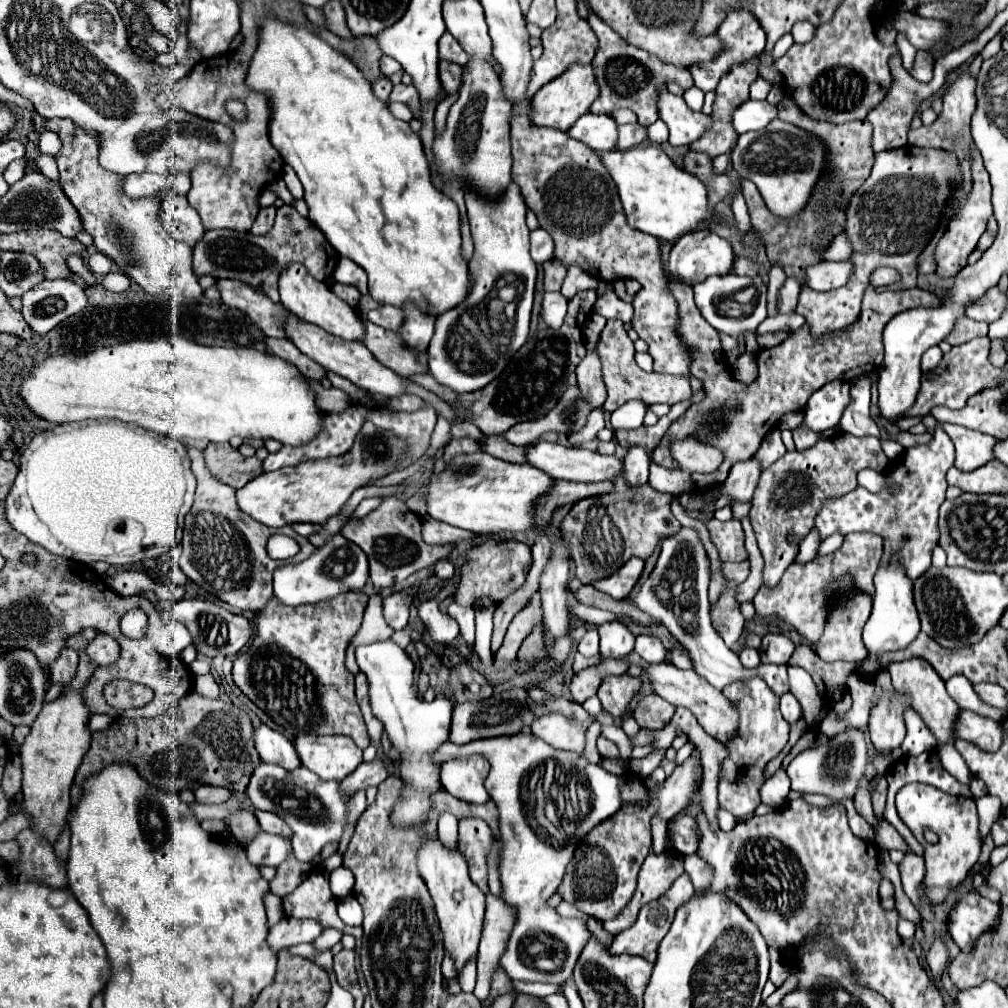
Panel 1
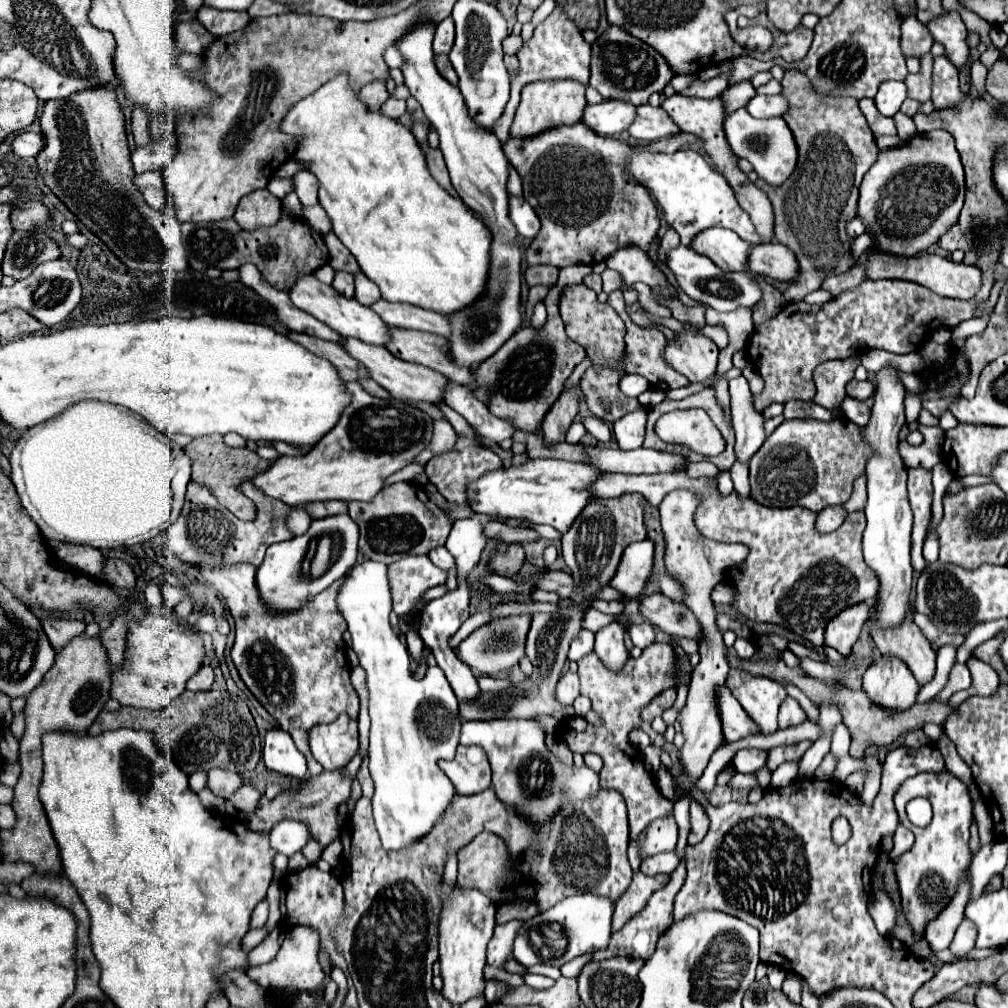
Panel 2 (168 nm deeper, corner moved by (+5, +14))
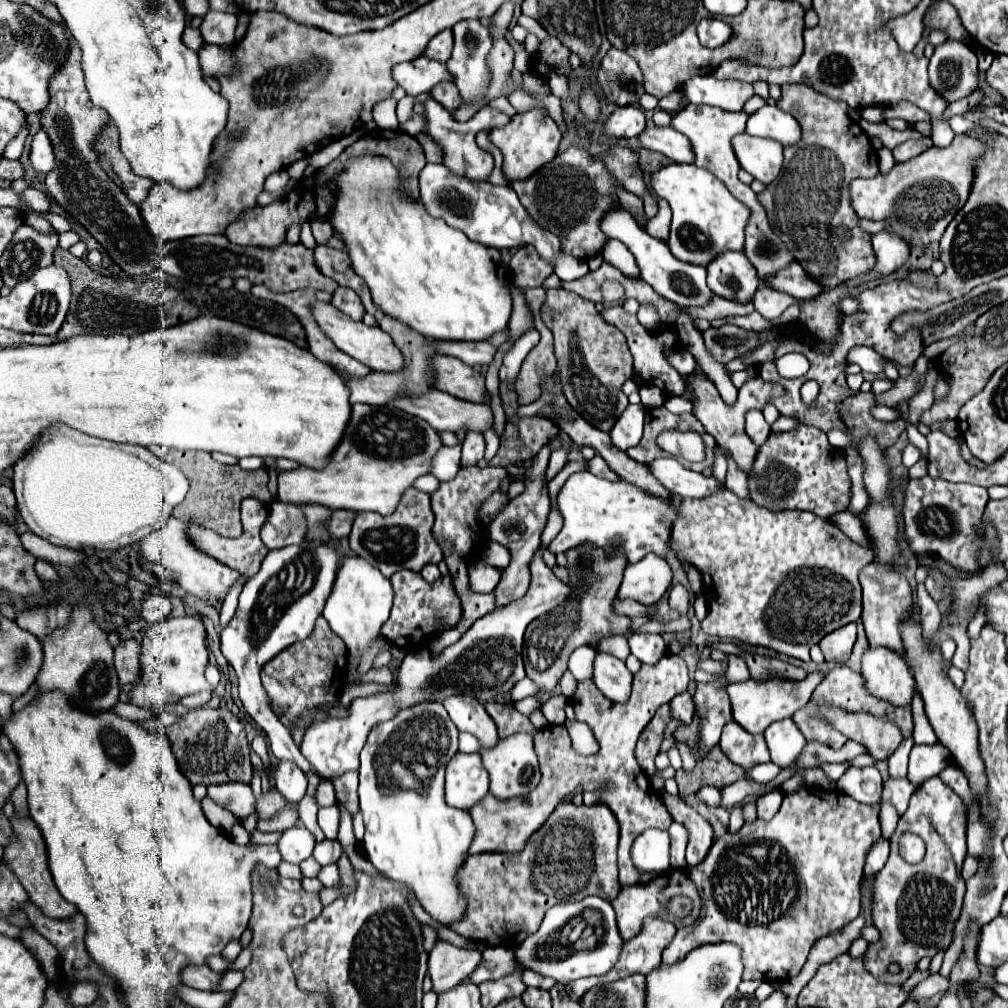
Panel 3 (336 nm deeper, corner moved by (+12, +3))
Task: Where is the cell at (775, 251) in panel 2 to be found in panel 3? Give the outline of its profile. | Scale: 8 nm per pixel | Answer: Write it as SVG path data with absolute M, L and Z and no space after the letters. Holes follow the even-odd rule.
M796 261L786 265L782 271L766 277L764 283L776 291L788 293L794 299L810 299L822 293L822 287L812 277L808 277Z

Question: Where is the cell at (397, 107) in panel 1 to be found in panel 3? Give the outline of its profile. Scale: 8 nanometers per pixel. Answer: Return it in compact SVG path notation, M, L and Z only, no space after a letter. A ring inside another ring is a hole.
M422 93L416 97L410 97L410 95L406 95L404 99L400 99L398 101L398 121L400 121L400 125L404 125L406 121L410 121L412 119L412 107L414 107L414 102L424 103L426 99L431 97L431 93Z

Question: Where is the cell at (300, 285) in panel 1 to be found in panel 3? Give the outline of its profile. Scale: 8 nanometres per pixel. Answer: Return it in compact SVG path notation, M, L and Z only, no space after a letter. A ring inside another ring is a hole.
M314 303L314 307L310 311L312 311L318 327L336 343L336 347L340 351L348 353L350 357L358 359L360 363L364 363L366 367L370 367L374 371L398 371L398 369L402 369L402 361L404 361L402 353L394 345L392 337L386 331L382 331L378 325L368 327L362 321L354 321L348 315L344 315L342 311L338 311L336 307L332 307L330 303Z

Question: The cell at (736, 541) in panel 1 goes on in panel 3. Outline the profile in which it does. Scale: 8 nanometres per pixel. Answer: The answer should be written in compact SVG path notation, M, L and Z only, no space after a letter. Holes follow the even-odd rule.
M726 487L710 499L682 499L672 495L671 503L678 519L671 530L671 549L682 551L686 559L702 573L702 595L708 599L708 617L702 631L710 637L768 647L778 653L810 663L810 647L838 627L854 623L862 613L862 587L858 575L874 555L858 545L828 519L806 511L768 511L750 499L740 499Z

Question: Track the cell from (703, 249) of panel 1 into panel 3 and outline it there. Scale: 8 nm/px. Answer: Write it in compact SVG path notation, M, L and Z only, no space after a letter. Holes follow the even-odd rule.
M726 251L714 257L708 265L708 285L714 295L734 299L734 301L750 301L754 291L760 285L758 273L744 253Z

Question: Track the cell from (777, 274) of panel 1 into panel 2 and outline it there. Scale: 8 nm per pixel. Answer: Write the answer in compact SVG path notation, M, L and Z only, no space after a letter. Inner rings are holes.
M637 150L627 162L627 172L657 198L665 212L667 224L679 232L683 246L689 246L699 232L713 226L729 228L751 244L761 242L761 236L757 236L747 212L737 204L727 180L713 170L701 154L693 150L679 150L675 154L649 154Z

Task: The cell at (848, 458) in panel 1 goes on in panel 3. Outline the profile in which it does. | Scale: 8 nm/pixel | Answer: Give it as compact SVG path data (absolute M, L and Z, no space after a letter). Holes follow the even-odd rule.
M798 425L792 431L770 433L768 441L758 449L758 455L748 473L750 499L770 511L810 511L822 519L848 509L850 477L848 463L842 451L828 443L828 437L818 427Z

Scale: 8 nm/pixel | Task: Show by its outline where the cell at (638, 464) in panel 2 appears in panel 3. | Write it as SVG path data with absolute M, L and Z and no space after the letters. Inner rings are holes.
M662 457L648 463L648 471L654 479L658 479L670 493L678 493L682 497L708 497L720 489L720 483L714 477L704 477L702 473L694 473L676 457Z

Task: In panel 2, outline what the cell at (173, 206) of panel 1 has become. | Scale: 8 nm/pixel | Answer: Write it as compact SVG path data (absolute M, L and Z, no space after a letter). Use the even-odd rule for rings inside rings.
M161 170L135 174L133 176L133 184L139 188L139 192L147 200L147 204L151 204L151 208L157 208L157 210L165 212L167 192L165 192L165 180L163 180L163 172Z

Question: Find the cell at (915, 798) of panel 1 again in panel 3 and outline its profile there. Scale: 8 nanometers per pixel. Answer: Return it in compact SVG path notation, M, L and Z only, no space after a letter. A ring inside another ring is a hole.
M930 777L928 781L924 781L914 791L908 809L900 817L896 833L890 839L890 857L888 857L884 869L880 873L876 873L876 879L874 879L872 919L874 919L874 925L878 927L878 931L882 935L882 941L870 943L868 951L866 951L866 969L874 977L878 977L884 983L902 983L914 973L914 965L922 957L934 957L940 949L944 949L952 943L952 929L954 929L954 923L956 923L960 909L962 909L962 891L966 891L964 879L960 877L960 865L962 865L964 857L966 857L966 811L964 811L964 803L954 791L950 791L950 787L946 787L942 783L940 777ZM906 831L920 835L922 841L926 843L926 855L916 865L906 863L898 855L898 839ZM890 963L898 963L902 967L902 973L890 975L888 973Z

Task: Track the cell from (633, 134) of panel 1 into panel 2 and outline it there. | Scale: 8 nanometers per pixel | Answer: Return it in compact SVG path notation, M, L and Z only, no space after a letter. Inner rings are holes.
M645 104L637 108L637 116L635 122L629 126L629 134L641 142L655 142L679 134L679 128L663 108Z

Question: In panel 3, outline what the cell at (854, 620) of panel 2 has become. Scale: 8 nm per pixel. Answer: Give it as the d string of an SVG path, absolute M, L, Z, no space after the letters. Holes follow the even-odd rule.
M848 623L846 627L840 627L838 631L832 631L830 635L826 635L818 645L826 661L842 665L850 657L854 641L856 641L856 623Z

